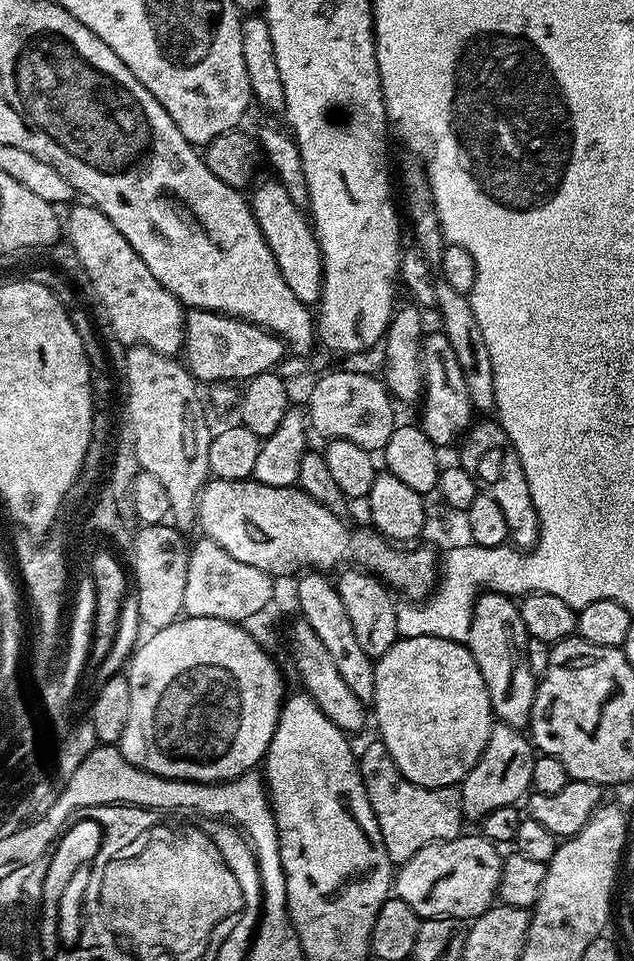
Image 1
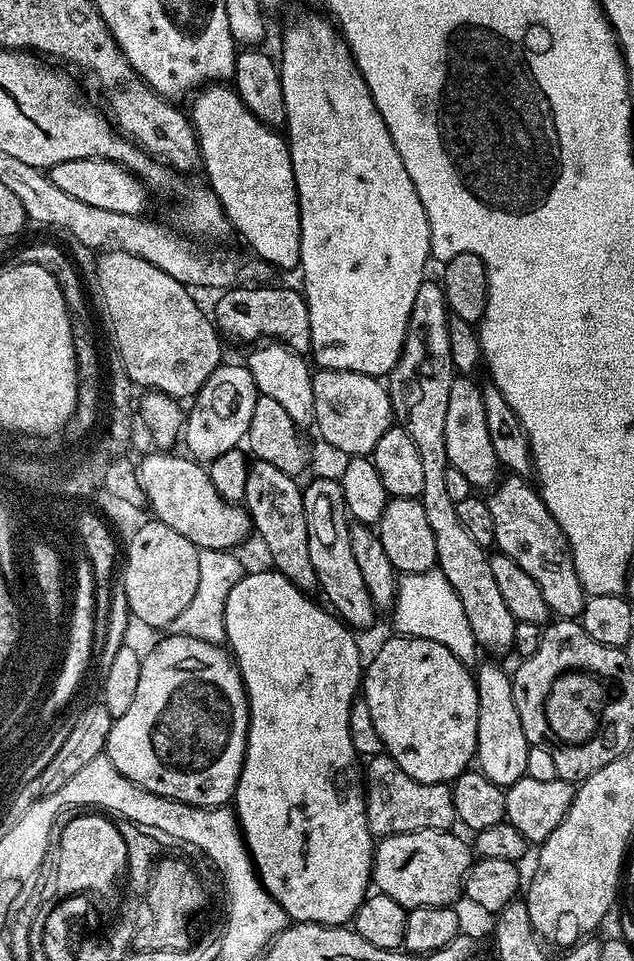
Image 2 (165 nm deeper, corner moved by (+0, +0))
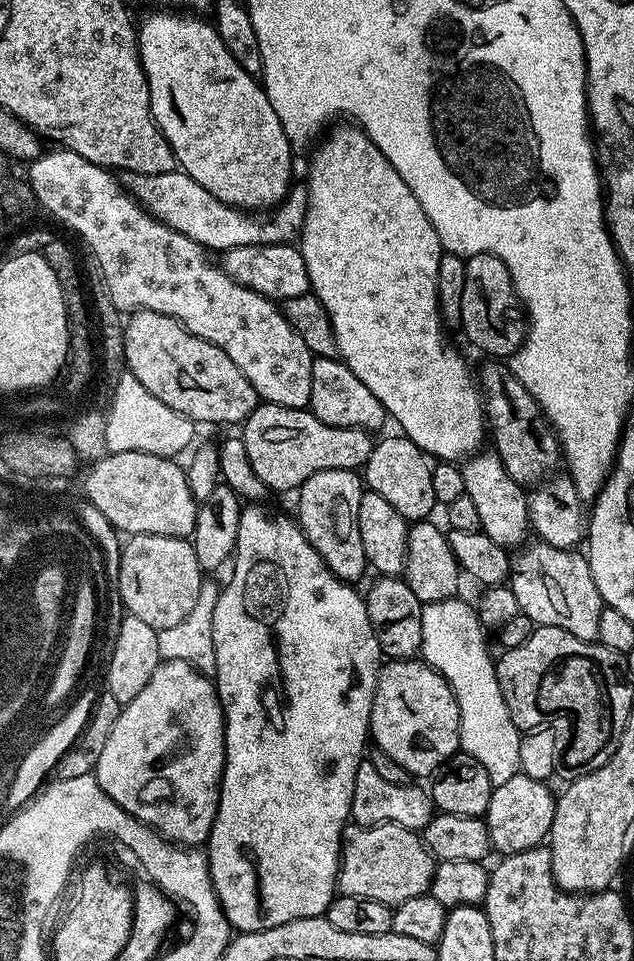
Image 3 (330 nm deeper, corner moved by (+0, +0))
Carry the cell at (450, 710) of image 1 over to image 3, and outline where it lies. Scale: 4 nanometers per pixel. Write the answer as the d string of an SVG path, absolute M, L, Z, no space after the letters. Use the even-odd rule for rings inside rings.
M423 659L388 660L381 667L380 677L376 683L374 706L372 707L371 739L375 747L381 748L398 766L402 766L409 777L431 777L451 756L461 751L460 746L460 711L451 686L435 672Z

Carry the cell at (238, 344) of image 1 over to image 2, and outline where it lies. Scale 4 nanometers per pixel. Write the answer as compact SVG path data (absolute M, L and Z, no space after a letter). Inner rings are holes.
M241 286L219 293L216 300L214 323L225 337L241 340L247 346L257 342L276 341L287 346L291 352L307 353L310 342L310 310L303 291L273 286Z

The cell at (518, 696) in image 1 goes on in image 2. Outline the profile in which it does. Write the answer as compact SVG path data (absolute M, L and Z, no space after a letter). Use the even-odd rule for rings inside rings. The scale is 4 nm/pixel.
M432 278L425 279L422 286L418 286L418 295L414 297L414 306L410 310L410 322L406 326L402 354L398 362L392 367L386 377L388 397L392 403L392 415L395 423L410 434L410 442L418 449L422 458L422 471L424 472L424 485L422 494L419 496L420 504L426 510L426 518L430 521L430 530L436 535L437 558L436 563L442 574L446 574L446 582L454 586L454 594L462 602L462 610L466 610L466 622L470 622L470 630L474 634L477 645L488 652L509 652L513 651L514 630L516 620L506 610L506 601L502 599L502 593L498 591L498 585L494 583L494 573L490 570L488 561L489 553L470 534L462 522L458 522L458 510L456 503L450 498L446 490L446 470L450 467L446 458L446 405L450 403L450 386L454 379L454 369L450 358L450 326L448 325L448 303L444 297L444 285L432 281Z

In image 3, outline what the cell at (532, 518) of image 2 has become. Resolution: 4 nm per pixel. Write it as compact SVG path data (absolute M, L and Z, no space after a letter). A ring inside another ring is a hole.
M543 542L535 543L529 543L523 550L517 551L510 564L510 586L514 590L514 598L518 598L521 613L529 616L533 625L558 626L566 630L566 634L574 634L574 638L595 641L598 618L602 618L602 610L606 605L598 594L598 586L594 586L587 555L580 553L579 556L579 551L555 548Z

